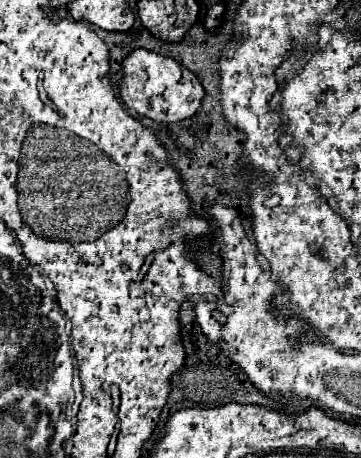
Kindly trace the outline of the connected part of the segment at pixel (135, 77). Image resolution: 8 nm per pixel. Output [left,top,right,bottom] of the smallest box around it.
[122,49,204,123]

